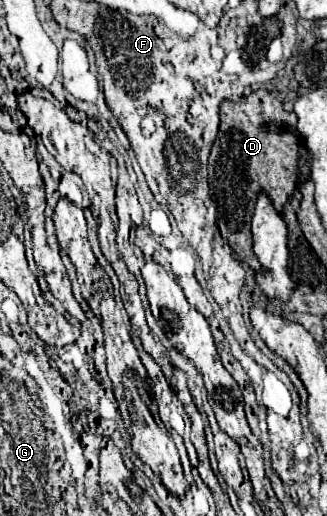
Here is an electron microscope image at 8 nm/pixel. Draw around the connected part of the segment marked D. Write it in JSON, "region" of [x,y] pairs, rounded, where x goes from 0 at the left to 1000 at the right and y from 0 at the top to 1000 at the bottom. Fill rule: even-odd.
{"region":[[[789,172],[771,184],[734,192],[691,192],[673,203],[673,250],[654,269],[636,304],[636,359],[661,393],[667,417],[685,432],[673,444],[728,494],[765,521],[795,525],[789,502],[771,486],[765,428],[777,413],[777,390],[789,370],[813,370],[838,390],[838,401],[862,409],[862,397],[887,386],[911,357],[911,254],[905,223],[875,219],[862,196],[826,176]]]}

